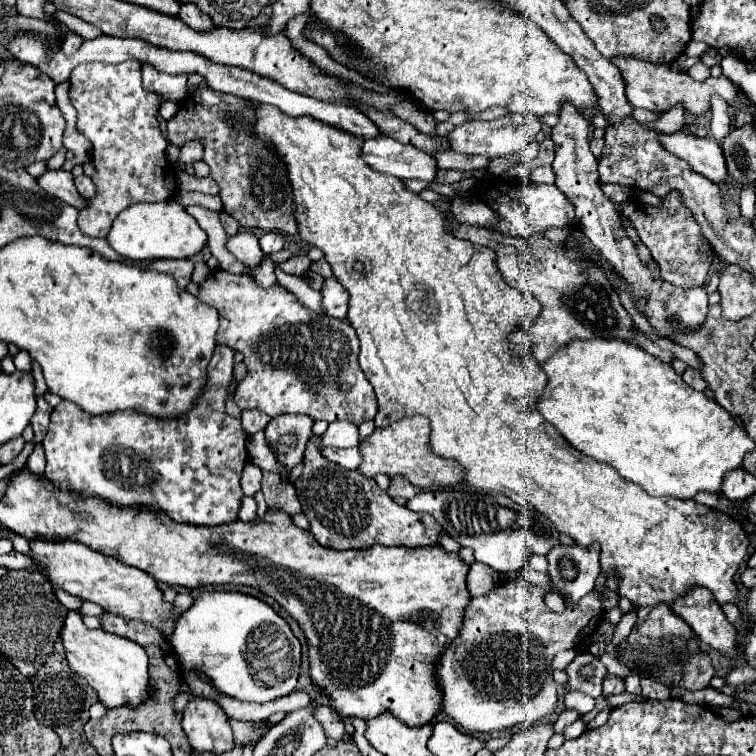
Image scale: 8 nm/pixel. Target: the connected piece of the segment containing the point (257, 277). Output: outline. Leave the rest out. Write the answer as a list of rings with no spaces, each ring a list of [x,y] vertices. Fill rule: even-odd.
[[[268,257],[268,261],[262,261],[262,265],[260,265],[260,269],[256,269],[256,271],[252,271],[252,273],[248,273],[252,279],[254,279],[254,283],[258,285],[258,287],[274,287],[278,281],[276,281],[276,275],[274,275],[274,263],[272,263],[272,259]]]

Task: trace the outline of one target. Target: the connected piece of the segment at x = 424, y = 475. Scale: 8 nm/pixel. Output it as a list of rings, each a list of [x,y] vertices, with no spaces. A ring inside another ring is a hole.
[[[418,415],[398,419],[398,423],[392,423],[390,427],[376,427],[372,435],[360,441],[362,463],[358,471],[368,479],[374,479],[380,473],[386,477],[400,475],[420,489],[452,489],[458,481],[464,481],[464,471],[460,471],[456,461],[446,461],[432,455],[432,451],[428,451],[428,435],[430,423]]]

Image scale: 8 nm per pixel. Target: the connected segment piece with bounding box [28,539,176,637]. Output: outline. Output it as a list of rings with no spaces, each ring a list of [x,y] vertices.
[[[30,539],[28,555],[38,565],[42,575],[48,577],[54,589],[62,589],[86,601],[94,601],[102,605],[108,613],[122,615],[126,619],[140,619],[140,621],[152,623],[156,625],[158,631],[164,631],[164,637],[172,633],[176,617],[172,617],[170,621],[164,621],[170,615],[172,605],[164,603],[162,591],[158,589],[156,581],[148,577],[144,571],[124,565],[120,559],[108,557],[104,553],[90,549],[84,543],[70,541],[70,539],[62,539],[62,541]]]

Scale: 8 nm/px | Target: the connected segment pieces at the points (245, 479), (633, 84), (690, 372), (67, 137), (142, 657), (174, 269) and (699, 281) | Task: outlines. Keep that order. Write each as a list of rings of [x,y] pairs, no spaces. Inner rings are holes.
[[[248,463],[242,471],[242,481],[240,481],[244,495],[254,495],[256,491],[260,491],[260,479],[262,471],[254,463]]]
[[[614,57],[612,63],[620,69],[620,75],[624,79],[624,87],[626,87],[626,99],[630,101],[632,107],[642,107],[654,113],[664,113],[668,111],[672,105],[682,103],[684,109],[688,109],[692,115],[700,115],[704,111],[710,109],[710,95],[718,93],[726,103],[736,105],[738,101],[738,91],[736,85],[732,85],[732,81],[728,77],[710,77],[704,83],[694,81],[690,75],[682,73],[680,67],[676,63],[672,65],[652,65],[648,61],[636,59],[636,57]]]
[[[686,369],[686,373],[682,375],[682,379],[686,381],[686,385],[688,387],[692,387],[694,391],[702,391],[702,389],[706,389],[706,381],[700,377],[700,373],[698,371],[694,371],[694,369]]]
[[[62,83],[56,87],[56,101],[58,101],[58,107],[60,111],[64,113],[64,119],[66,119],[66,131],[64,131],[64,147],[74,151],[74,159],[66,160],[62,169],[71,171],[78,163],[84,163],[86,159],[90,159],[90,151],[92,151],[92,145],[90,141],[78,133],[76,129],[76,109],[70,105],[68,101],[68,89],[70,89],[70,83]]]
[[[68,611],[64,625],[60,629],[60,639],[70,669],[80,677],[84,677],[90,687],[94,687],[100,701],[108,709],[122,707],[122,705],[136,707],[148,697],[148,691],[152,689],[148,683],[148,655],[138,643],[108,633],[104,629],[96,629],[96,631],[88,629],[82,623],[80,611]]]
[[[178,259],[178,261],[152,261],[146,269],[154,269],[160,273],[168,273],[174,277],[174,281],[178,283],[180,289],[184,289],[190,283],[190,275],[192,275],[192,261],[190,259]]]
[[[676,189],[662,197],[662,203],[658,207],[646,203],[636,205],[636,201],[626,201],[620,205],[620,215],[630,221],[640,241],[650,249],[654,261],[660,267],[660,277],[664,281],[682,289],[694,289],[706,283],[710,265],[714,261],[714,253],[708,241],[704,239],[694,215],[690,213],[690,209],[684,207],[682,197]]]

